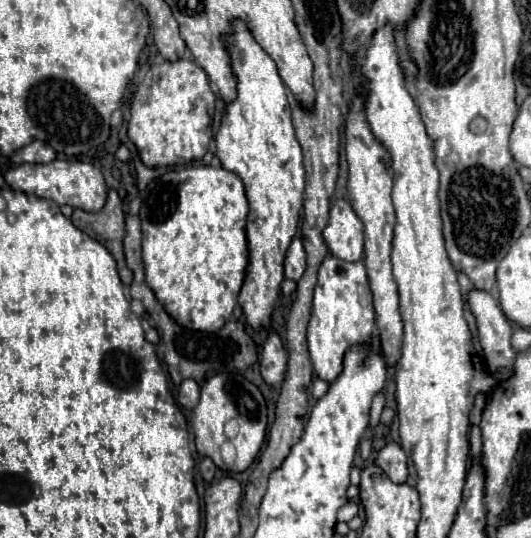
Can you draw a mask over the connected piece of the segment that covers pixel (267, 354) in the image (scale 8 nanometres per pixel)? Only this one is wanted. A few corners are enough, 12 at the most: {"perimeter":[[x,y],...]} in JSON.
{"perimeter":[[267,337],[261,353],[261,377],[279,387],[285,379],[287,351],[281,337]]}

